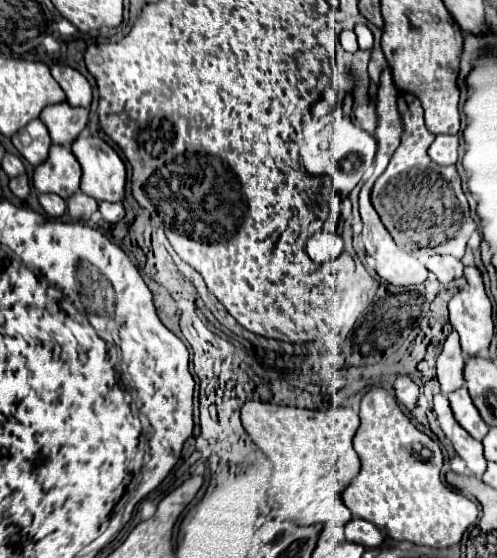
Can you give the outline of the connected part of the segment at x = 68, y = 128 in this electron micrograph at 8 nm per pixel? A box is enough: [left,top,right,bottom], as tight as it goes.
[40,102,88,146]

